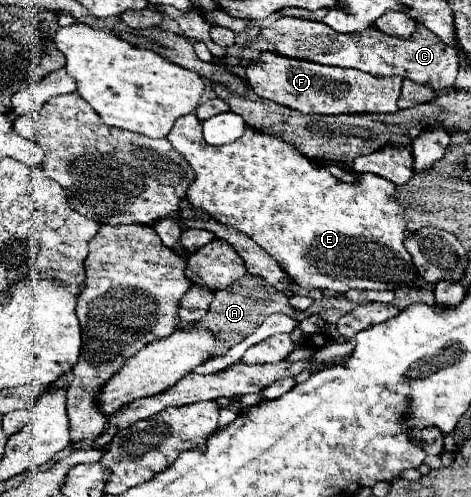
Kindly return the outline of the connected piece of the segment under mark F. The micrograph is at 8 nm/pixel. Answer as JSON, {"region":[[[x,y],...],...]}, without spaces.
{"region":[[[262,51],[258,61],[250,61],[246,67],[246,75],[256,95],[298,109],[302,113],[322,115],[394,113],[398,109],[396,99],[404,81],[400,77],[376,77],[358,69],[320,65],[306,59],[286,57],[274,51]]]}

